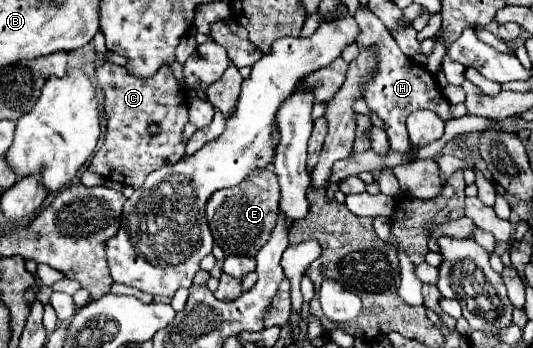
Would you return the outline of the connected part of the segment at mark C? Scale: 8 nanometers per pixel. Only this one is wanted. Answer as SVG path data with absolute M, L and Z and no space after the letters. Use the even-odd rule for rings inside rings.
M107 62L97 68L97 82L105 92L107 138L91 158L87 170L137 190L143 186L147 174L161 166L175 164L185 156L183 126L189 122L187 94L173 76L171 66L161 66L153 78L133 78L125 66ZM151 124L159 126L157 134L149 132Z

